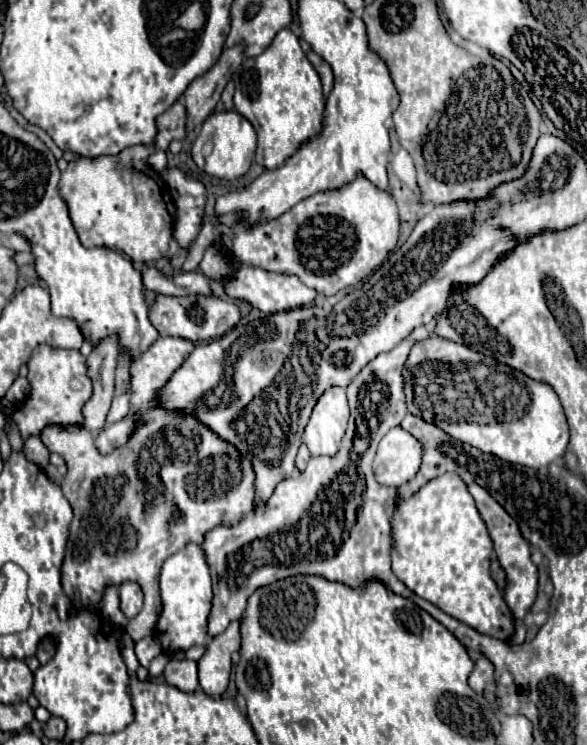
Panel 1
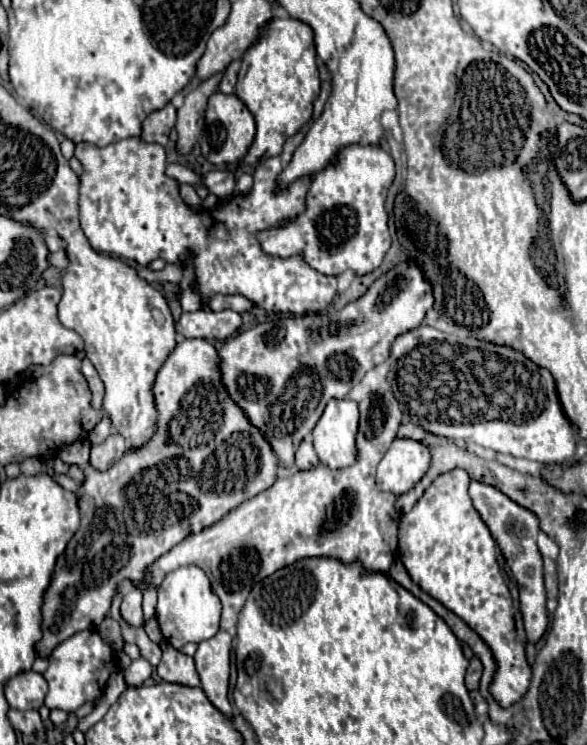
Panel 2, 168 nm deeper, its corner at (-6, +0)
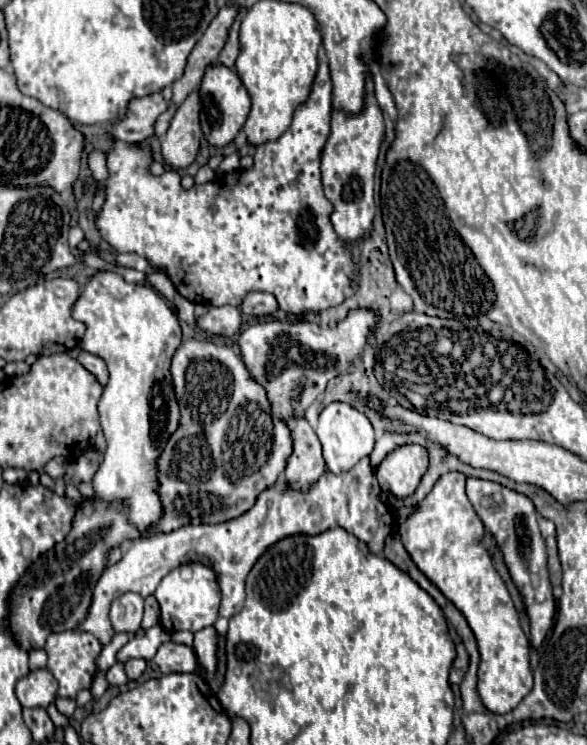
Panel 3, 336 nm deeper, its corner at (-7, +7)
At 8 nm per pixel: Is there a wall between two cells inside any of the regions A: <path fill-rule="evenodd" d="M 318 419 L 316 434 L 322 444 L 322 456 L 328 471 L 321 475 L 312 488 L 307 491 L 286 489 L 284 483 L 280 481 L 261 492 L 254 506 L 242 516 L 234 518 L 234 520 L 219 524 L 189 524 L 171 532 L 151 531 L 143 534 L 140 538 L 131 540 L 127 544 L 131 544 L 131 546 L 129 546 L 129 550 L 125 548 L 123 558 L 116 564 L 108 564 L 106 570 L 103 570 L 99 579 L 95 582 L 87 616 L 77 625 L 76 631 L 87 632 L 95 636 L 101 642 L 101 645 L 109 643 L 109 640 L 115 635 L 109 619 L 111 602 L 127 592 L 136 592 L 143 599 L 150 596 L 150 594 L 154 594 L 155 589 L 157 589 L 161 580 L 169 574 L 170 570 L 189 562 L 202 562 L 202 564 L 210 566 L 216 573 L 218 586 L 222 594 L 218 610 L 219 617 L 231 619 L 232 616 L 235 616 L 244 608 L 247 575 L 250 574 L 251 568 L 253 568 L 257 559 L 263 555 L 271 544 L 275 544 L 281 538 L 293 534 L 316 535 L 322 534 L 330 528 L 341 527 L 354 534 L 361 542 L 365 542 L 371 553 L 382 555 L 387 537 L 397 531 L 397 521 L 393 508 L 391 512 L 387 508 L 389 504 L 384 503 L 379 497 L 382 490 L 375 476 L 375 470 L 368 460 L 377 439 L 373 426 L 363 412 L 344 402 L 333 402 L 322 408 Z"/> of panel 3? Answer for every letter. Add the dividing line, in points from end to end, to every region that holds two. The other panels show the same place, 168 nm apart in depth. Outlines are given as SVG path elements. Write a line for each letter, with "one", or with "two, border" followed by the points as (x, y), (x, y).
A: two, border (367, 457), (359, 460), (347, 471), (340, 473), (328, 471)

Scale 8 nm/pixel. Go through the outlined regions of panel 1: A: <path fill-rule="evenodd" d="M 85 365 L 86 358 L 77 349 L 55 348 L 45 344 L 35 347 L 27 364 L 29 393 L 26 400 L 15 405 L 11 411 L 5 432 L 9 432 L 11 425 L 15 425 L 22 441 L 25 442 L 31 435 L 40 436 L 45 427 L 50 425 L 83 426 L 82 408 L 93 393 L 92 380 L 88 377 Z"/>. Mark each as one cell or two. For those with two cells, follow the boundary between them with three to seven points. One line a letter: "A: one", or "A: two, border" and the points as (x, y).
A: one

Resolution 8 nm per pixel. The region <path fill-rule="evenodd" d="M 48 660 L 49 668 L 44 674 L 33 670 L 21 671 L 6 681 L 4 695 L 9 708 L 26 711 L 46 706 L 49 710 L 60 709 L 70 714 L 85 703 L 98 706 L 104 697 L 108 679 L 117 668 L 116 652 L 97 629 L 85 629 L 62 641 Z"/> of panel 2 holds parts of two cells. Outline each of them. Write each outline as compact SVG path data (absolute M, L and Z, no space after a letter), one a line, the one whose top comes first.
M85 629L75 633L73 637L62 641L54 651L49 660L49 668L43 674L48 683L49 691L44 700L47 709L60 709L70 714L79 709L85 703L98 706L110 675L116 671L116 652L111 645L100 635L97 629Z
M21 671L4 684L4 695L9 708L26 711L44 706L49 691L43 674L37 671Z

